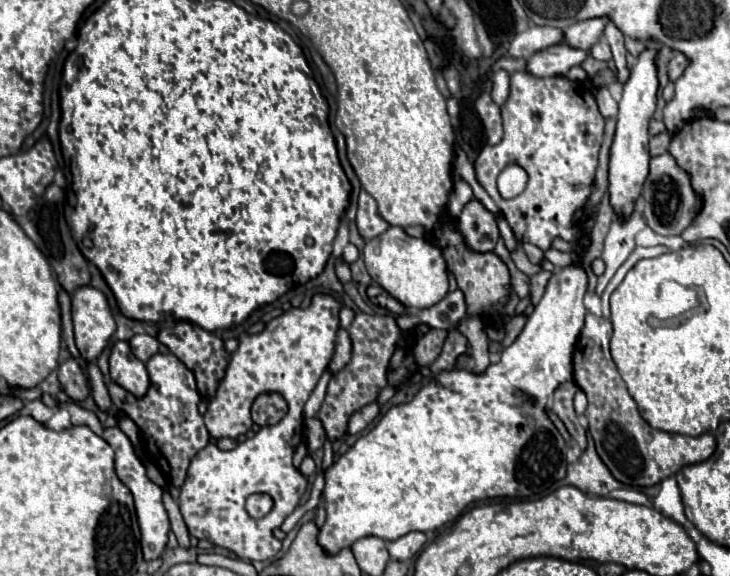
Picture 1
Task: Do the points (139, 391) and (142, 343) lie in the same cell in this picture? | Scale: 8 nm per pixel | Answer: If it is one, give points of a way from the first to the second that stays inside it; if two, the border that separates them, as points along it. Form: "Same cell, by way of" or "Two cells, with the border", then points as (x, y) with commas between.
Two cells, with the border (128, 341), (129, 346), (131, 347), (131, 352), (133, 352), (133, 354), (139, 360), (141, 360), (141, 362), (146, 363)

